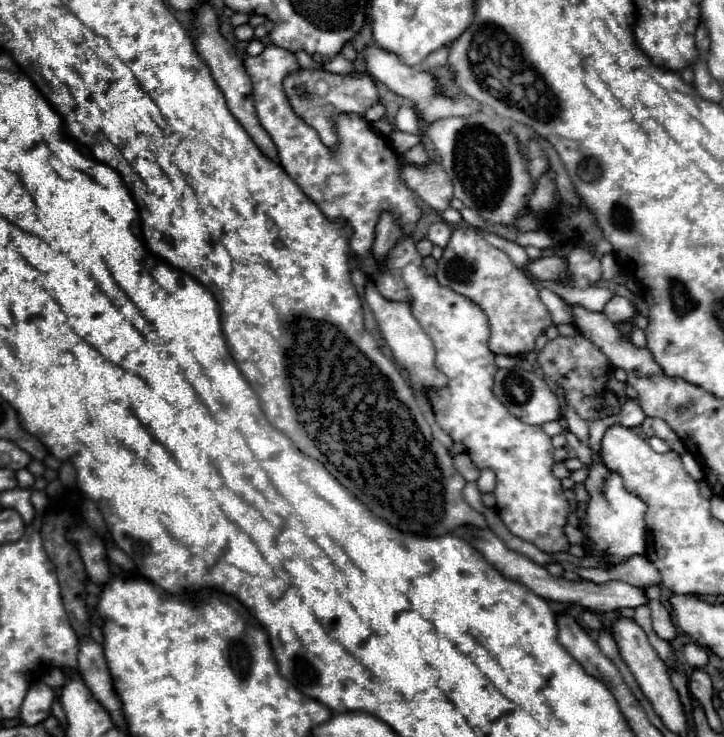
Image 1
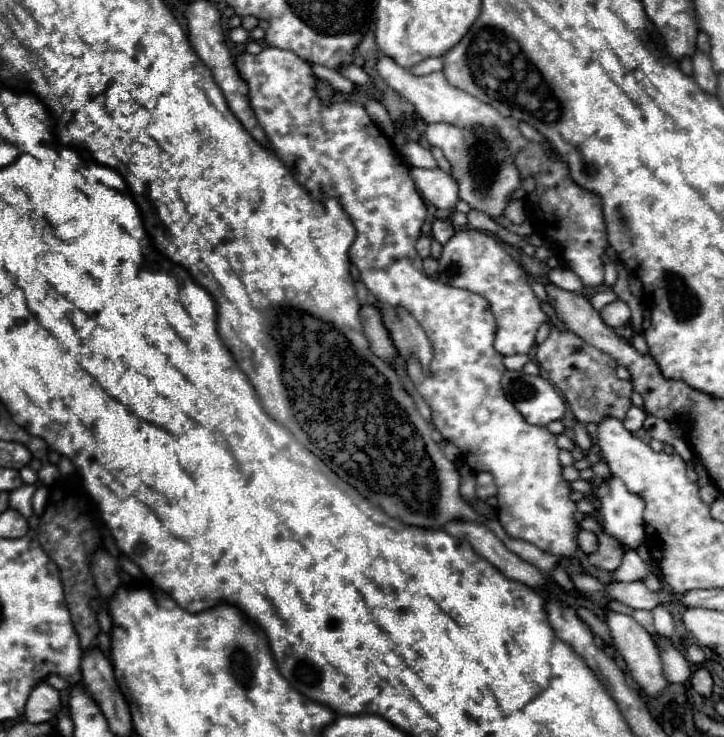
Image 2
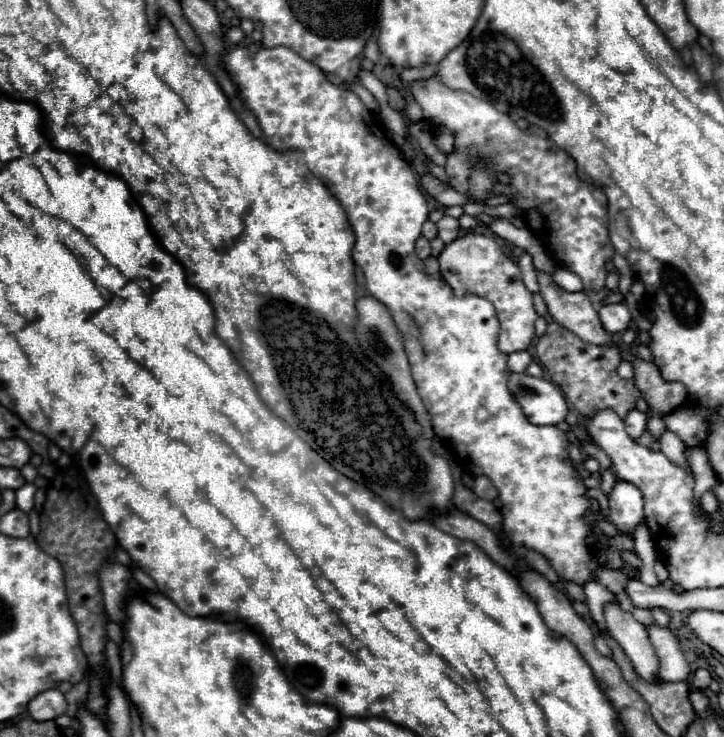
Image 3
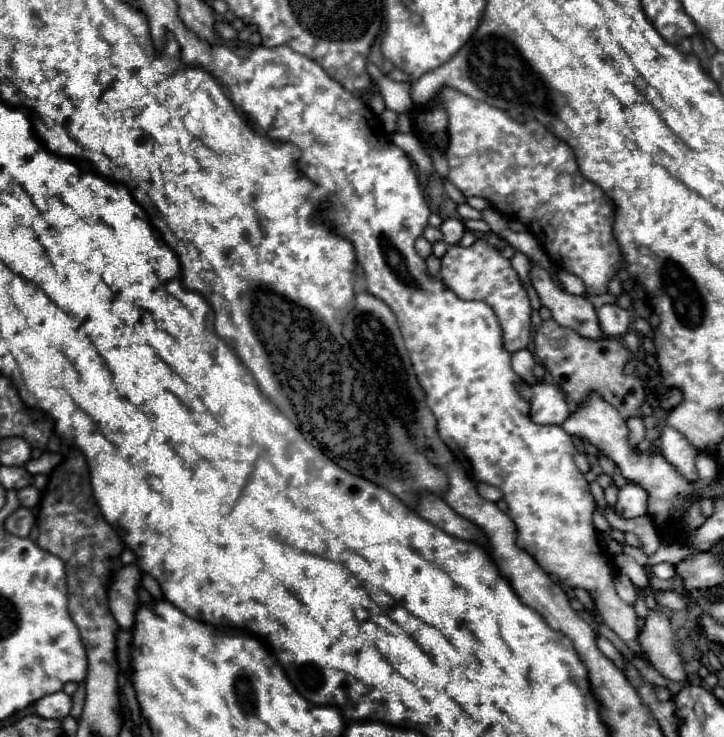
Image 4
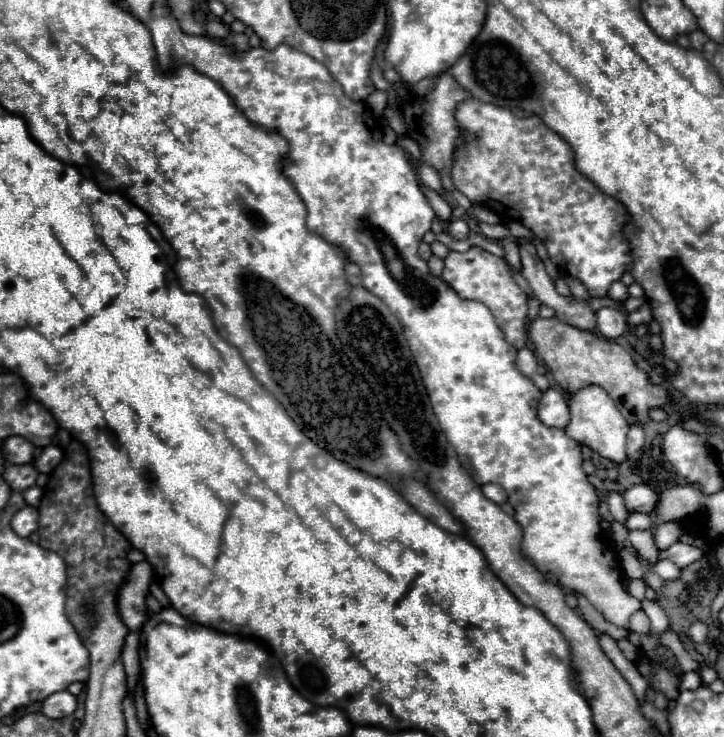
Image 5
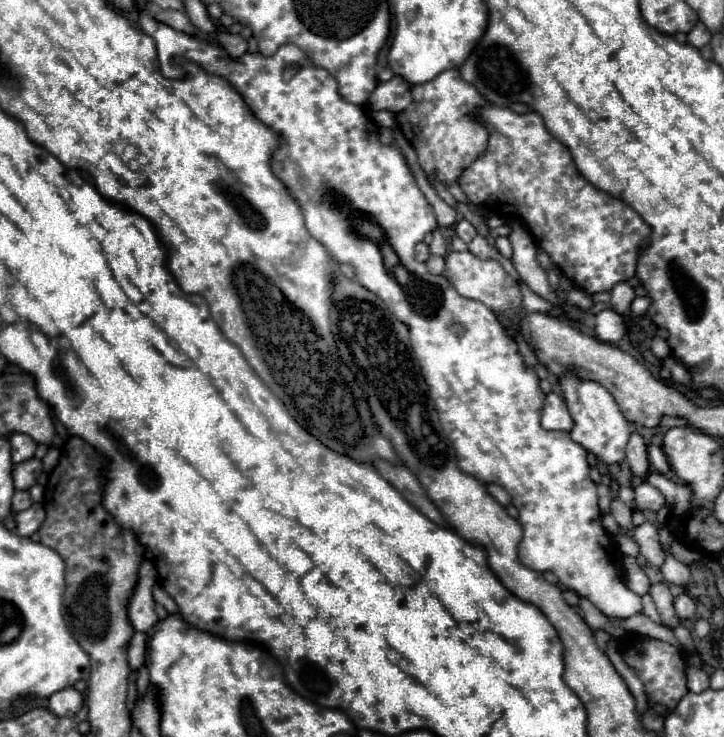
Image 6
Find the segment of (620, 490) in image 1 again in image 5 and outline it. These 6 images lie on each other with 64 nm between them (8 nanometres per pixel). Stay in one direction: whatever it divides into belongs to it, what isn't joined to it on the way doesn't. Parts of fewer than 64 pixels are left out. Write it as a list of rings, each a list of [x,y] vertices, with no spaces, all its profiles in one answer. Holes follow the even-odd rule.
[[[638,484],[638,486],[632,486],[630,490],[626,490],[624,502],[630,512],[650,514],[658,506],[660,494],[650,484]]]

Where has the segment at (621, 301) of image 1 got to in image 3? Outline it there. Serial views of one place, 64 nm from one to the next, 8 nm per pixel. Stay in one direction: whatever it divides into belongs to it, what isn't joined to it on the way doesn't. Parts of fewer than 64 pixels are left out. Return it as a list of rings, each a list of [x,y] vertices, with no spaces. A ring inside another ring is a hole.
[[[602,304],[598,314],[600,314],[604,330],[610,334],[624,332],[628,328],[628,324],[632,322],[632,316],[630,316],[626,304]]]

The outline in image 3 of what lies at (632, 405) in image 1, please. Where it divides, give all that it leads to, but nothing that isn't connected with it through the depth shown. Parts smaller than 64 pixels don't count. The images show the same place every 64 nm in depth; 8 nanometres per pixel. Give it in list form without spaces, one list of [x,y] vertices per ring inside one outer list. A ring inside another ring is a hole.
[[[632,410],[632,412],[624,418],[628,436],[634,438],[634,440],[638,440],[638,438],[644,434],[644,430],[646,430],[646,420],[648,420],[648,416],[646,416],[644,412],[640,412],[640,410]]]

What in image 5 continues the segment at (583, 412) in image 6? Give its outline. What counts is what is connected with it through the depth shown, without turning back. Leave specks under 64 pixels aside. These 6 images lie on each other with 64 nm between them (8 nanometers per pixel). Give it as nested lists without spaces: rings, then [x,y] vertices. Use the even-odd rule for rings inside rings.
[[[594,384],[592,388],[580,388],[576,396],[570,396],[568,406],[570,406],[570,424],[566,426],[566,434],[572,440],[588,446],[606,460],[614,462],[626,460],[626,436],[630,424],[624,420],[624,416],[620,416],[620,410],[616,408],[616,404],[612,404],[612,398],[608,396],[608,392],[604,392],[604,388],[596,388]]]

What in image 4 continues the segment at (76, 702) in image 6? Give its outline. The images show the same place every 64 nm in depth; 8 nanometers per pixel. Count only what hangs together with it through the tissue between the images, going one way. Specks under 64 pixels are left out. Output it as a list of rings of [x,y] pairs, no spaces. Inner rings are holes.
[[[56,692],[36,702],[36,714],[42,718],[62,720],[70,714],[70,708],[72,708],[72,698],[66,692]]]

